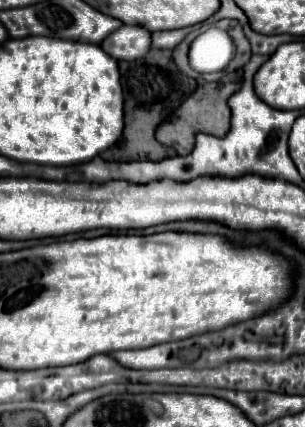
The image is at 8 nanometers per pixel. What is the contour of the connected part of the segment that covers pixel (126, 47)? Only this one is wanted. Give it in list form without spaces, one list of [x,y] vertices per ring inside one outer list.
[[[122,24],[114,34],[106,36],[100,48],[116,60],[136,60],[150,50],[150,32],[142,26]]]

